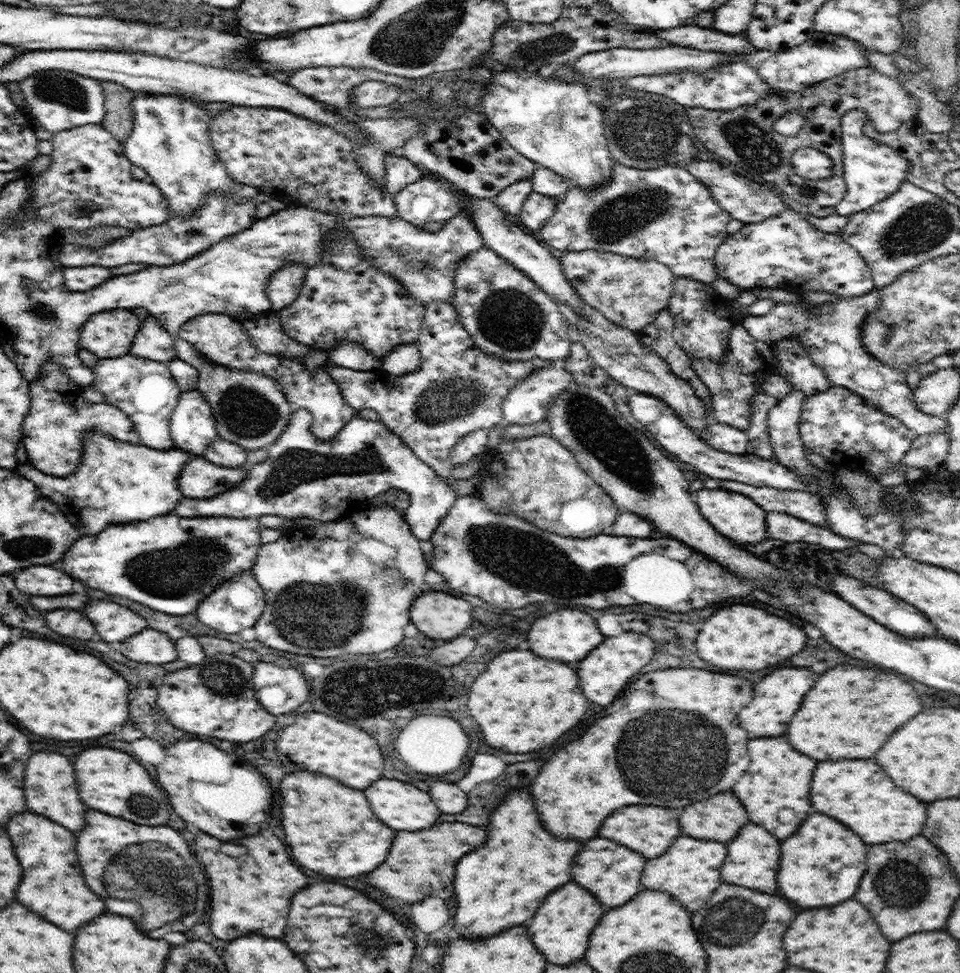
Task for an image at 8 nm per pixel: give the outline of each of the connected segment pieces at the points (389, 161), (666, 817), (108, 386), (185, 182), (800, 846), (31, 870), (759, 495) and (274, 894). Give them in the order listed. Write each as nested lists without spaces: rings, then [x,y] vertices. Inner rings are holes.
[[[386,153],[384,159],[386,172],[386,192],[392,195],[420,181],[423,172],[410,159],[396,153]]]
[[[634,804],[628,808],[620,808],[612,812],[604,824],[602,824],[602,836],[614,842],[620,842],[646,858],[656,858],[670,848],[672,840],[680,834],[680,822],[678,822],[678,812],[672,808],[656,808],[656,806],[646,806],[646,804]]]
[[[128,353],[116,358],[99,359],[92,370],[93,381],[90,387],[104,394],[106,403],[118,407],[129,416],[140,435],[142,445],[154,450],[174,448],[169,424],[182,392],[167,363],[138,358]]]
[[[137,93],[132,99],[133,129],[123,142],[125,155],[143,168],[150,182],[168,200],[171,216],[194,216],[208,193],[226,193],[240,201],[256,199],[258,189],[236,183],[213,150],[208,134],[212,114],[198,105],[202,100],[182,94]]]
[[[820,812],[810,814],[808,820],[798,828],[798,832],[792,834],[788,840],[784,840],[780,848],[782,860],[778,872],[780,884],[778,890],[790,902],[800,904],[800,908],[822,908],[848,900],[858,890],[858,884],[864,876],[862,872],[866,872],[868,868],[866,866],[868,846],[850,828]],[[832,866],[834,872],[846,874],[832,874]]]
[[[24,812],[20,816],[12,816],[12,820],[6,824],[6,830],[12,838],[22,870],[26,872],[16,892],[16,900],[20,904],[70,934],[106,910],[104,902],[84,884],[82,868],[76,858],[76,836],[68,828],[44,816]]]
[[[720,484],[720,486],[726,486],[730,492],[749,496],[766,513],[783,512],[812,524],[827,526],[825,506],[816,493],[769,486],[755,487],[750,484]]]
[[[264,824],[256,836],[246,836],[244,846],[248,856],[228,858],[220,852],[220,840],[208,836],[206,832],[196,834],[194,850],[210,874],[210,906],[214,906],[210,908],[210,928],[220,940],[234,940],[246,936],[248,932],[282,938],[288,922],[290,902],[294,894],[306,886],[306,876],[292,862],[286,846],[268,824]]]

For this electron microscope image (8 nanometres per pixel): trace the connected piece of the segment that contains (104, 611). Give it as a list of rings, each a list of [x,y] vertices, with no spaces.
[[[90,602],[84,610],[96,632],[106,638],[106,642],[122,642],[148,626],[140,614],[116,602]]]

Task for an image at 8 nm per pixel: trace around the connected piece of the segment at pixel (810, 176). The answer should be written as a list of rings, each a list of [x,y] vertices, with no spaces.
[[[797,148],[792,153],[791,159],[796,175],[809,182],[832,177],[832,159],[817,148]]]

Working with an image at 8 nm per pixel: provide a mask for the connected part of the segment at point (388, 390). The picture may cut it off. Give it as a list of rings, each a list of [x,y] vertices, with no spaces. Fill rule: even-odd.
[[[435,300],[426,307],[426,314],[422,319],[416,346],[421,353],[421,365],[416,372],[402,376],[388,374],[382,368],[372,371],[356,371],[343,366],[336,366],[331,362],[322,365],[329,375],[336,381],[343,397],[350,406],[360,410],[372,408],[381,420],[404,444],[414,451],[436,474],[451,481],[451,472],[455,467],[450,460],[452,448],[471,432],[477,430],[492,430],[497,424],[505,425],[507,420],[502,412],[504,399],[519,382],[528,378],[535,368],[529,366],[526,360],[507,361],[500,357],[485,353],[473,342],[470,333],[460,324],[460,319],[452,303],[446,300]]]

